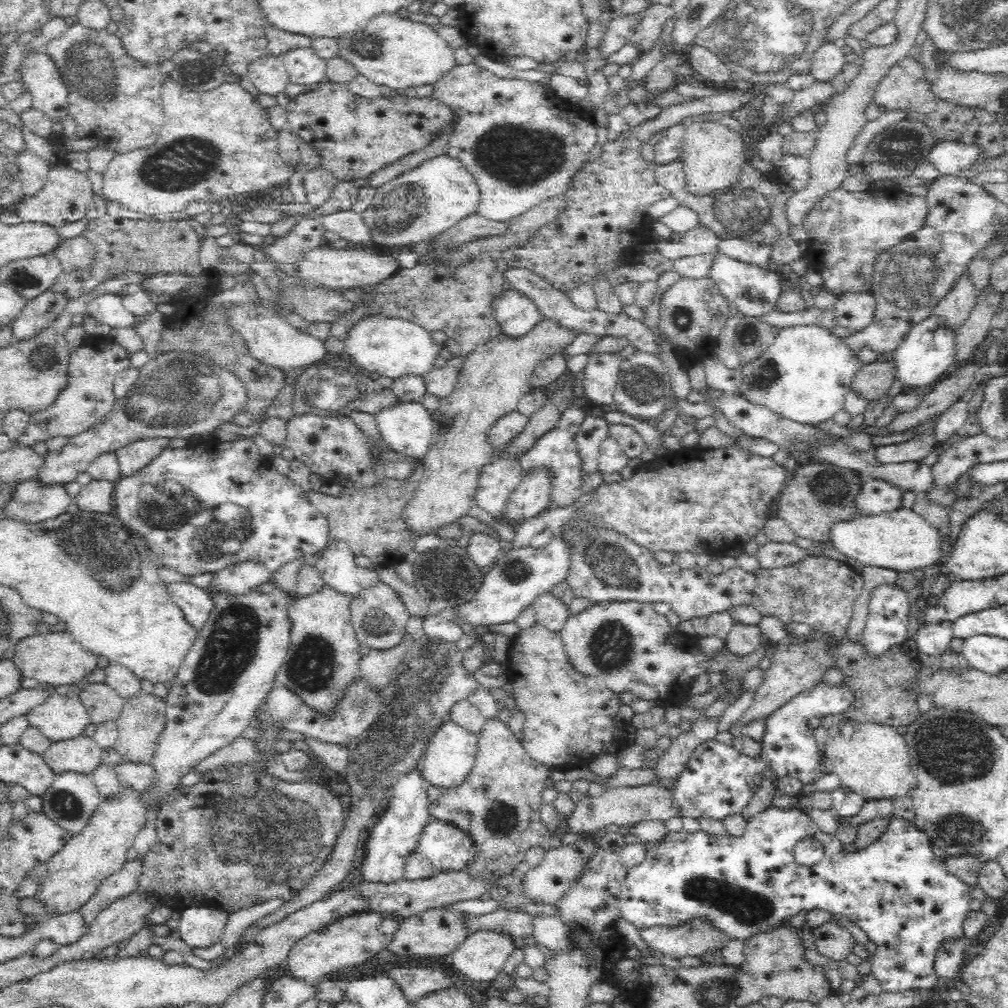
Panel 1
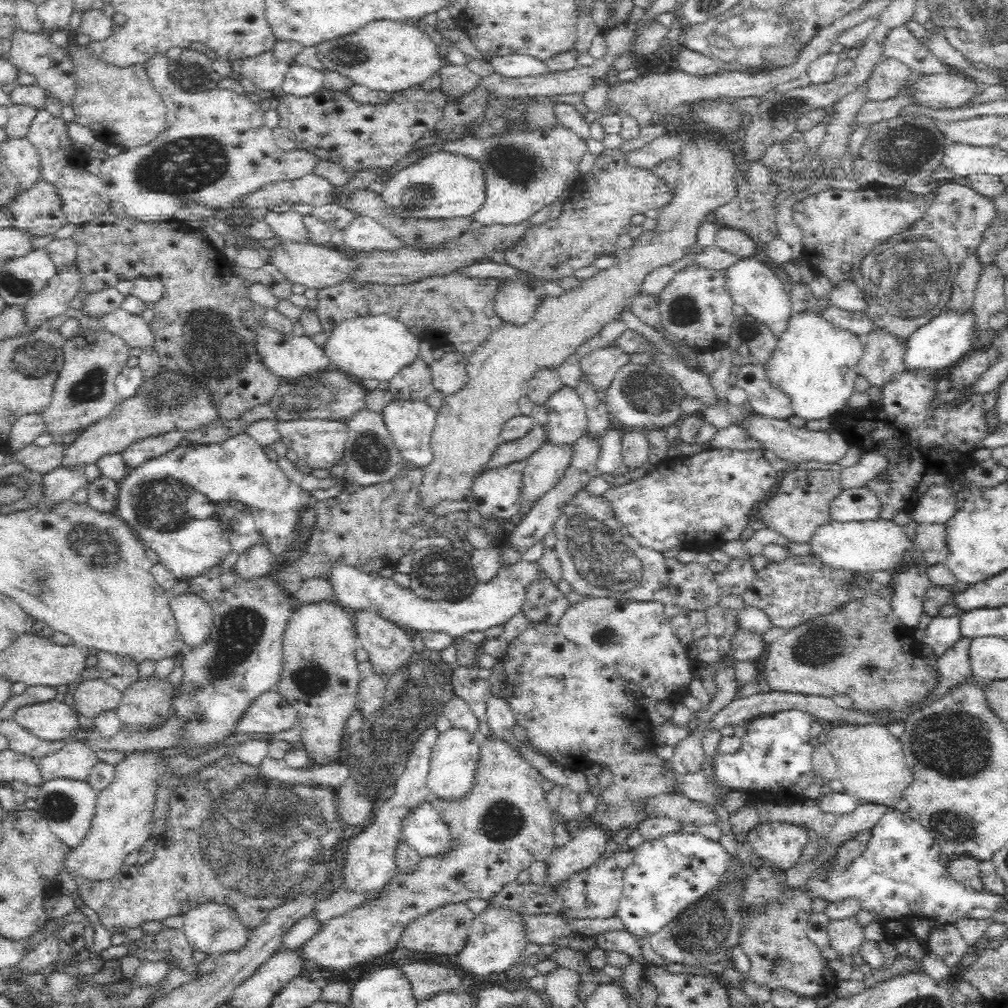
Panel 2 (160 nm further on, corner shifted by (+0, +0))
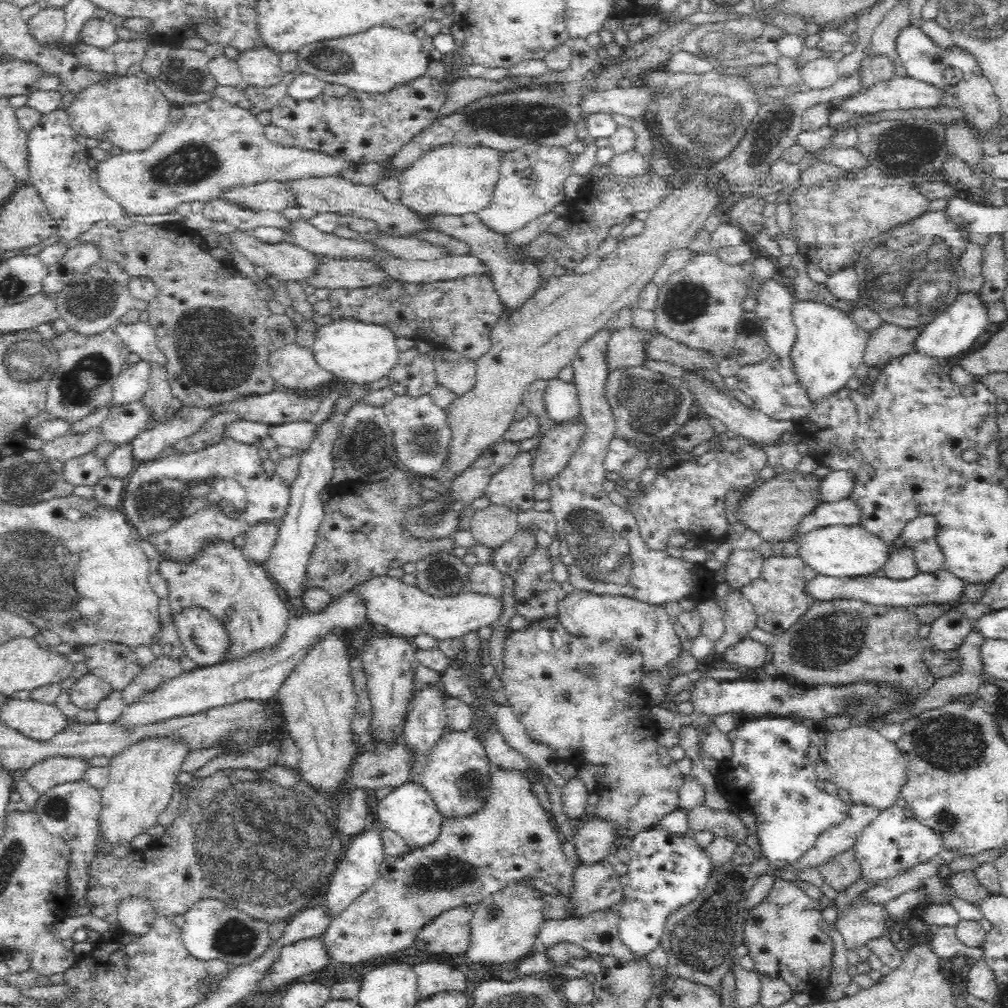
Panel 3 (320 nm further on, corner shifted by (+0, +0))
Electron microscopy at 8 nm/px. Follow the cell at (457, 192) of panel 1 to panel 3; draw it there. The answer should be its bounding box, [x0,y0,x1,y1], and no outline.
[396,146,498,216]

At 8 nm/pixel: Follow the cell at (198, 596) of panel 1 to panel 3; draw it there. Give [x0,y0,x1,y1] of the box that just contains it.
[172,606,228,666]

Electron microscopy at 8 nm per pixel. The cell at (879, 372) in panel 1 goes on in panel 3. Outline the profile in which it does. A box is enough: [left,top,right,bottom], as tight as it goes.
[862,323,920,374]

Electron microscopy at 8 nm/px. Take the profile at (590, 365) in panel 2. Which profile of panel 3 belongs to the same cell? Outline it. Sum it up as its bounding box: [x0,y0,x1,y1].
[605,326,646,375]

